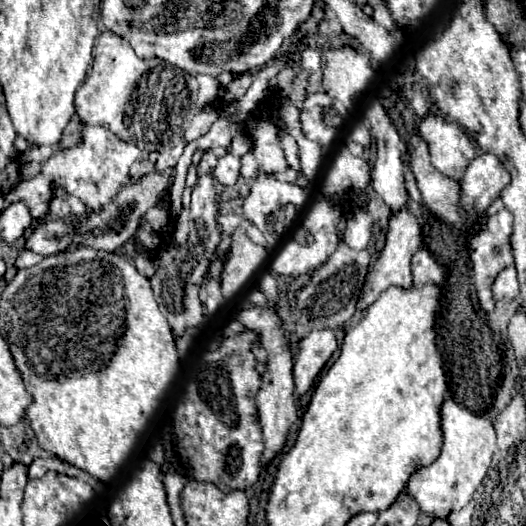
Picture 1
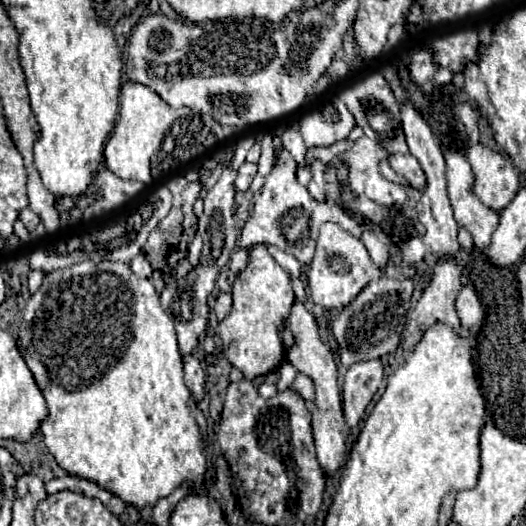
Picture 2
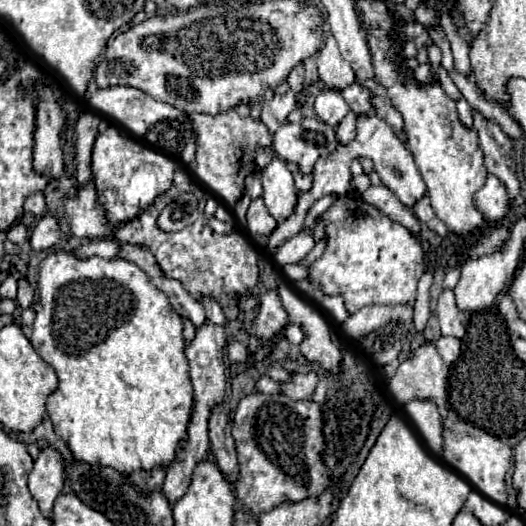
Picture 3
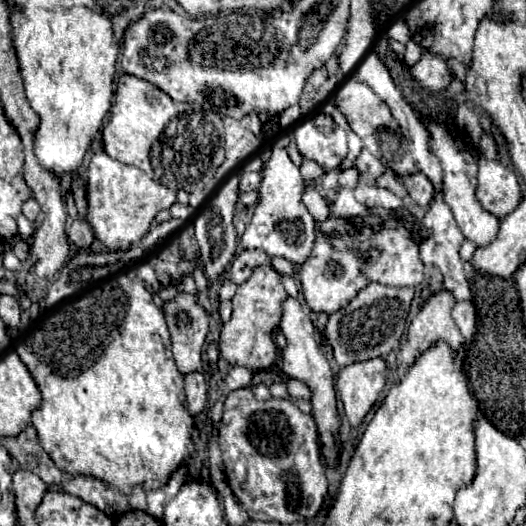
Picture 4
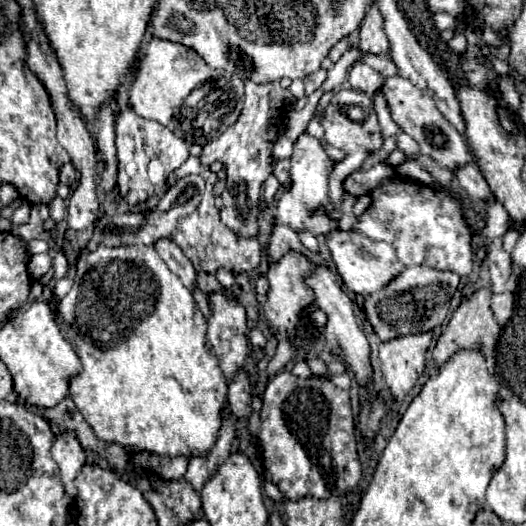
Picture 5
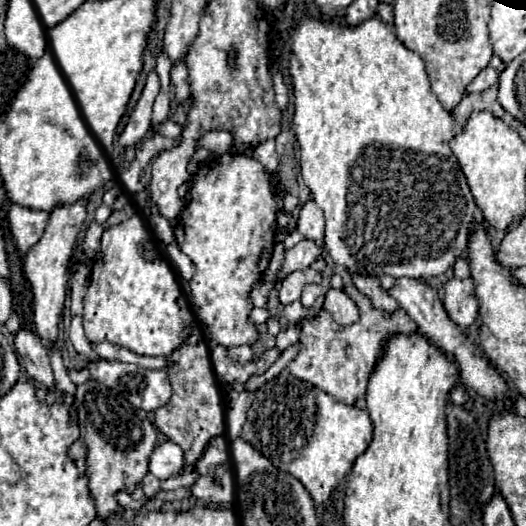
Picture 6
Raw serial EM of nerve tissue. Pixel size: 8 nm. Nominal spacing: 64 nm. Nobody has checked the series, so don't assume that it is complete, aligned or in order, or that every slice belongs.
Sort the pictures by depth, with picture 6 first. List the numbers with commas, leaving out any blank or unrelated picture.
6, 1, 2, 4, 5, 3

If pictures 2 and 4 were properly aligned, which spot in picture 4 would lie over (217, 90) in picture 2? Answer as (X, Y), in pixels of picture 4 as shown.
(218, 84)

